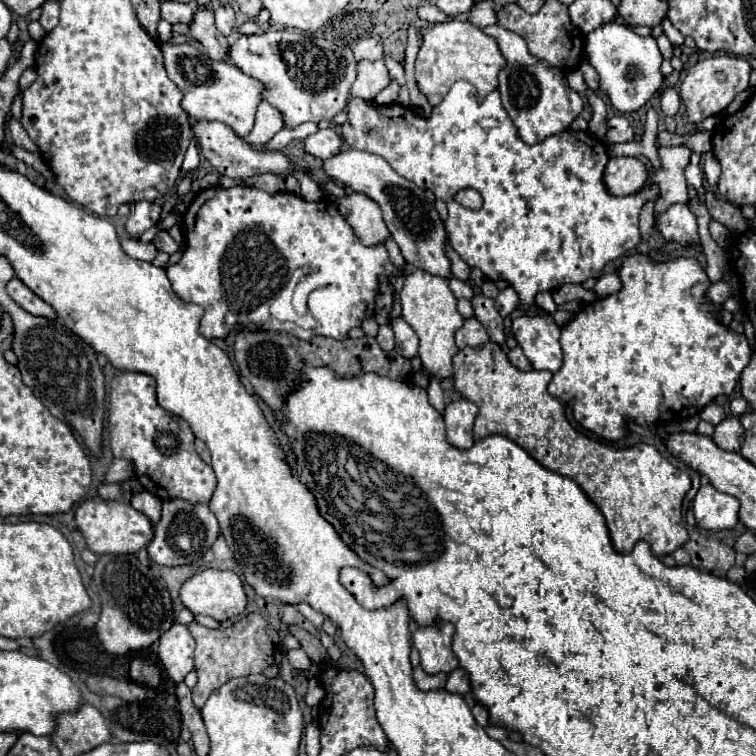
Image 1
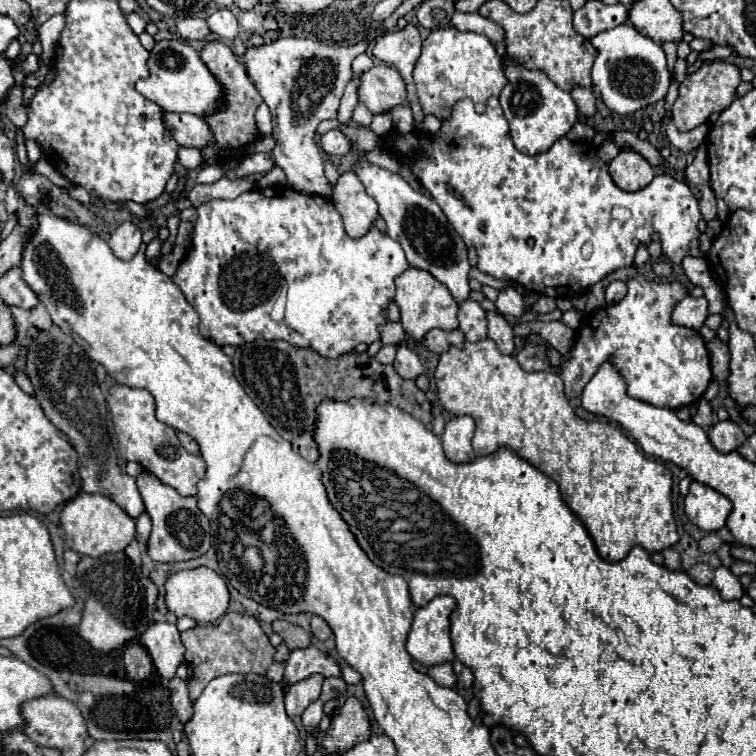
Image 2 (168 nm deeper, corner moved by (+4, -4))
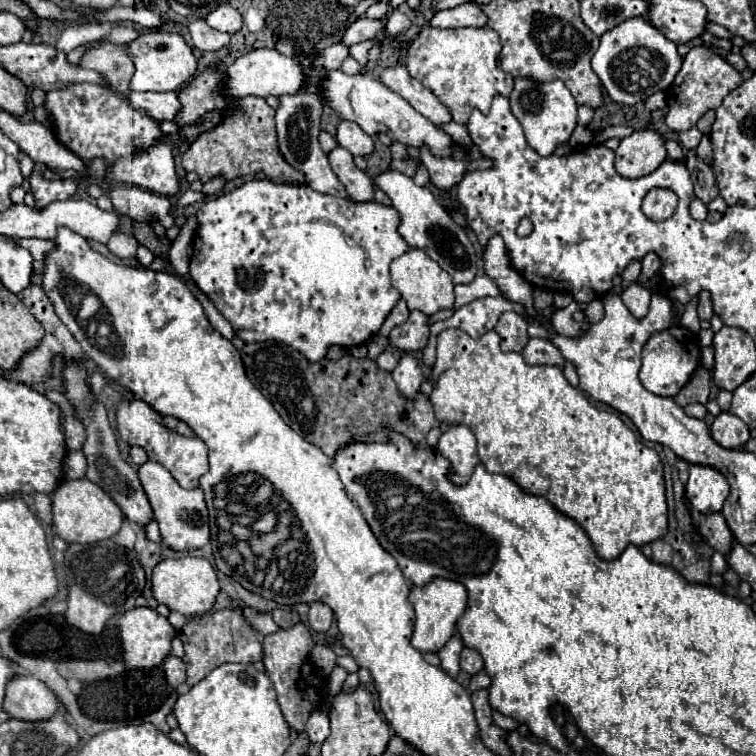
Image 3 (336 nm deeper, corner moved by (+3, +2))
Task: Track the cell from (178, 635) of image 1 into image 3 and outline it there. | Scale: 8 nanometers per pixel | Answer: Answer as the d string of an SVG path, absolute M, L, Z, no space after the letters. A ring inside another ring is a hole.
M135 608L119 616L119 638L123 644L123 658L133 668L157 668L171 654L171 642L177 636L167 618L151 608Z

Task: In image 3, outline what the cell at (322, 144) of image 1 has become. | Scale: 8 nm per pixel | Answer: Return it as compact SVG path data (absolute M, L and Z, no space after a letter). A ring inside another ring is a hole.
M341 120L337 124L337 142L347 148L353 156L367 156L373 152L373 140L369 134L365 134L355 122Z

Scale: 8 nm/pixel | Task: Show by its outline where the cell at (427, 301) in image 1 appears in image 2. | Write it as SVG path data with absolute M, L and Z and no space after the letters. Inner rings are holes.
M406 268L398 278L396 278L396 304L402 312L402 326L408 336L422 340L422 336L430 328L444 328L444 330L454 330L458 328L458 304L454 296L448 292L444 284L440 284L430 272L420 270L420 268Z

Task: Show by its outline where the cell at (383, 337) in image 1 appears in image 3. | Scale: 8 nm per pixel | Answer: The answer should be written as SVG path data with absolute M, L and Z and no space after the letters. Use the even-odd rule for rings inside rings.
M385 350L385 352L381 352L379 356L377 356L377 366L381 366L381 370L393 370L393 366L397 366L397 354L395 352L391 352L391 350Z

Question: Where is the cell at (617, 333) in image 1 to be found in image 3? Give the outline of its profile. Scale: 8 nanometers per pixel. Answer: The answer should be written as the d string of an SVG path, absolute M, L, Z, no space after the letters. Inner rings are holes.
M671 326L667 330L651 334L647 344L643 346L643 364L639 370L639 380L649 392L653 392L657 396L673 398L689 382L689 378L697 370L699 362L701 362L699 338L693 332L689 332L687 328Z

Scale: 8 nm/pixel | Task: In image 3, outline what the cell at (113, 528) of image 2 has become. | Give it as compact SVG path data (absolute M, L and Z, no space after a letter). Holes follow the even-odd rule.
M65 480L53 492L53 526L65 542L93 544L115 536L123 524L125 516L121 508L93 482L89 480Z

